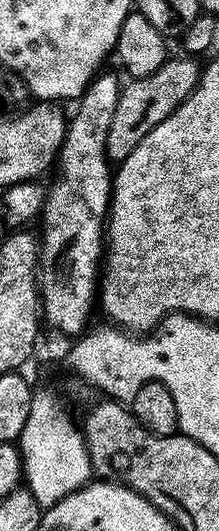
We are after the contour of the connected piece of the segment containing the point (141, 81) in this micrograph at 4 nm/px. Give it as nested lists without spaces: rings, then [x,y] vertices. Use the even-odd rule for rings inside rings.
[[[172,56],[164,65],[157,67],[153,75],[128,80],[120,88],[117,111],[113,111],[113,123],[109,123],[107,136],[107,155],[112,162],[125,160],[129,151],[133,151],[133,147],[141,143],[141,139],[145,139],[145,135],[149,135],[149,131],[153,131],[153,127],[161,123],[161,119],[177,111],[177,107],[185,103],[187,96],[197,87],[201,72],[200,62],[195,62],[198,60],[190,56],[182,56]]]

